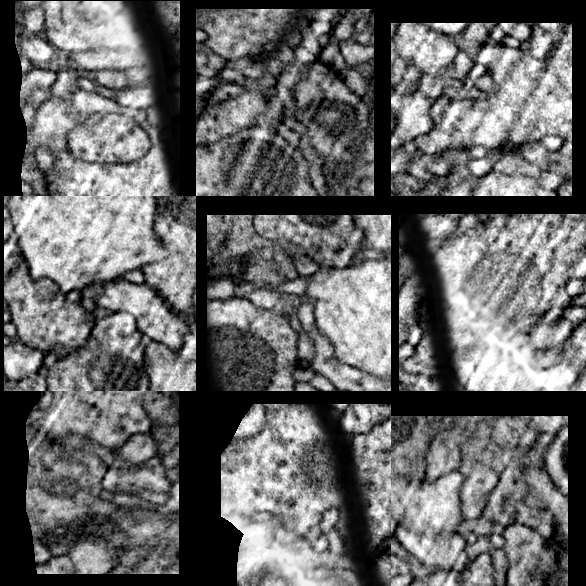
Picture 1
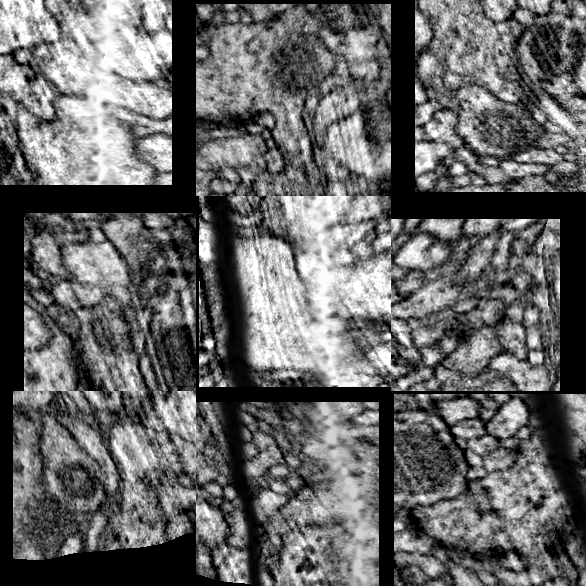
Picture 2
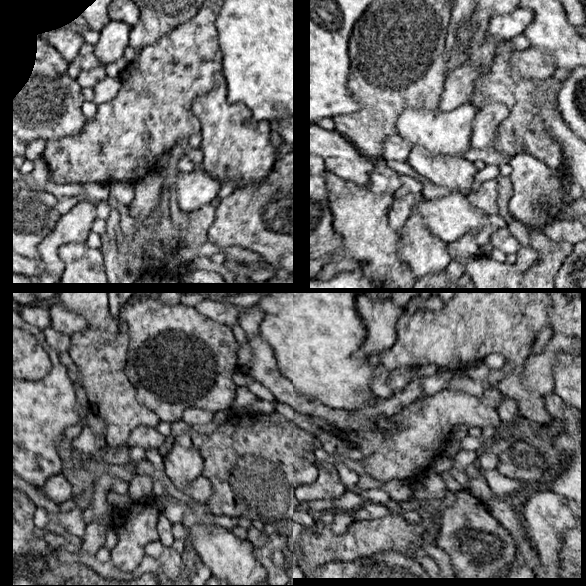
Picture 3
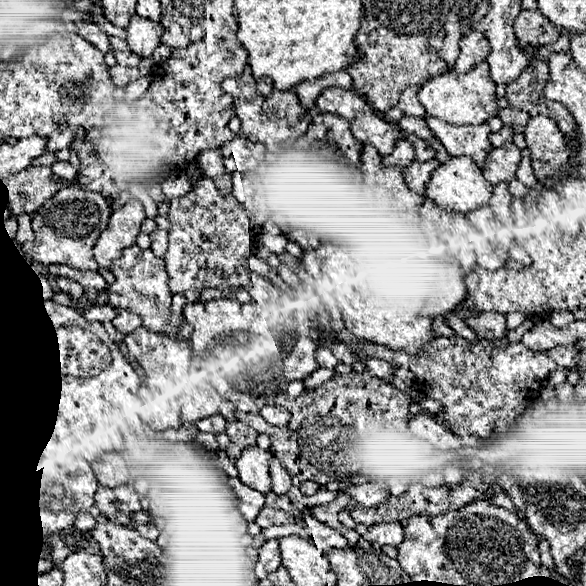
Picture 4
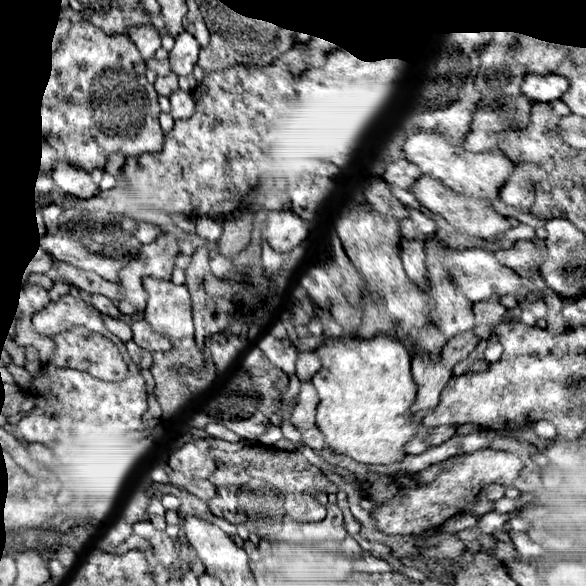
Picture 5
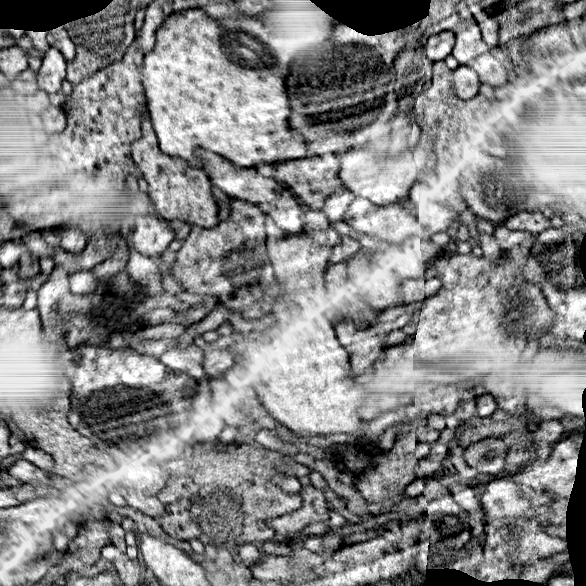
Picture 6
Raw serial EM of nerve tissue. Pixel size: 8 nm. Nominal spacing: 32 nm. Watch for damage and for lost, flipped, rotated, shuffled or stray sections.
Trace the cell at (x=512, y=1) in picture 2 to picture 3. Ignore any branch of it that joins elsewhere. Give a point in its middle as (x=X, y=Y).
(x=532, y=63)

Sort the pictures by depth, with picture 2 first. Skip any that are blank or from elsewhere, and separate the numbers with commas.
2, 6, 5, 3, 1, 4

